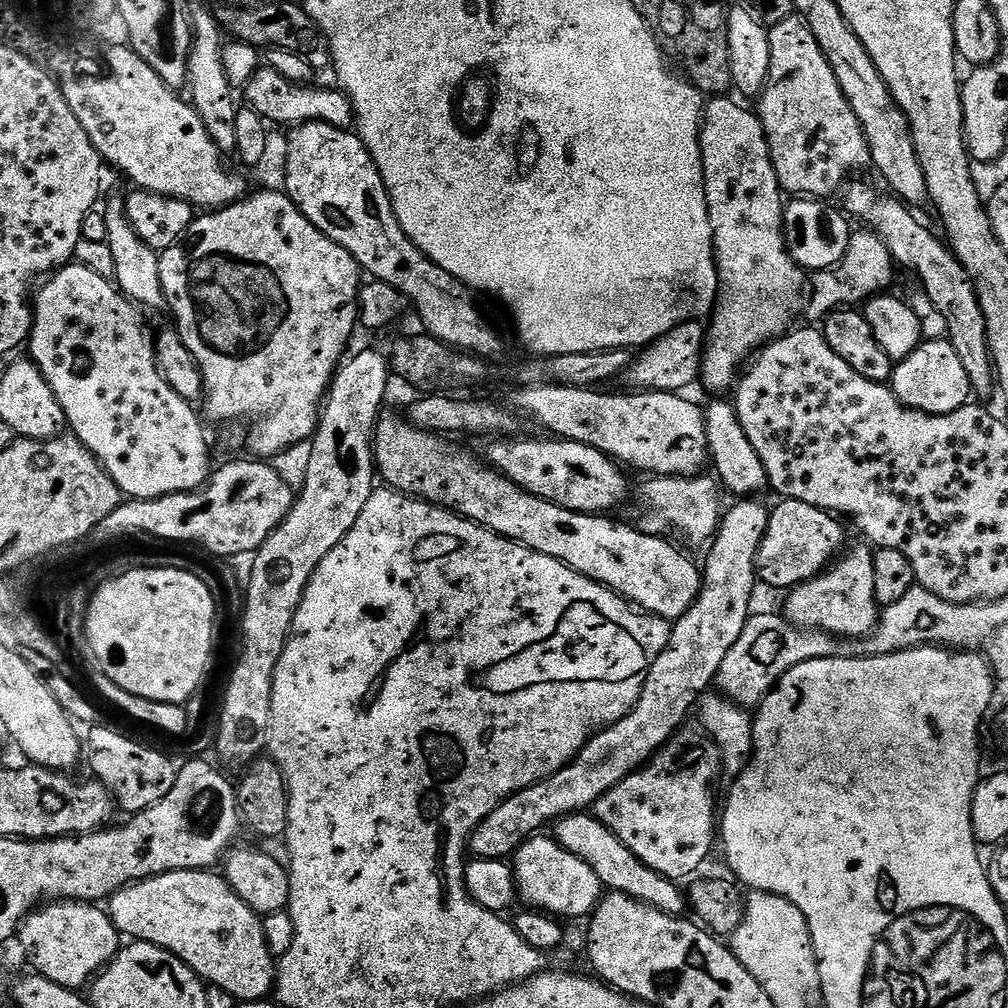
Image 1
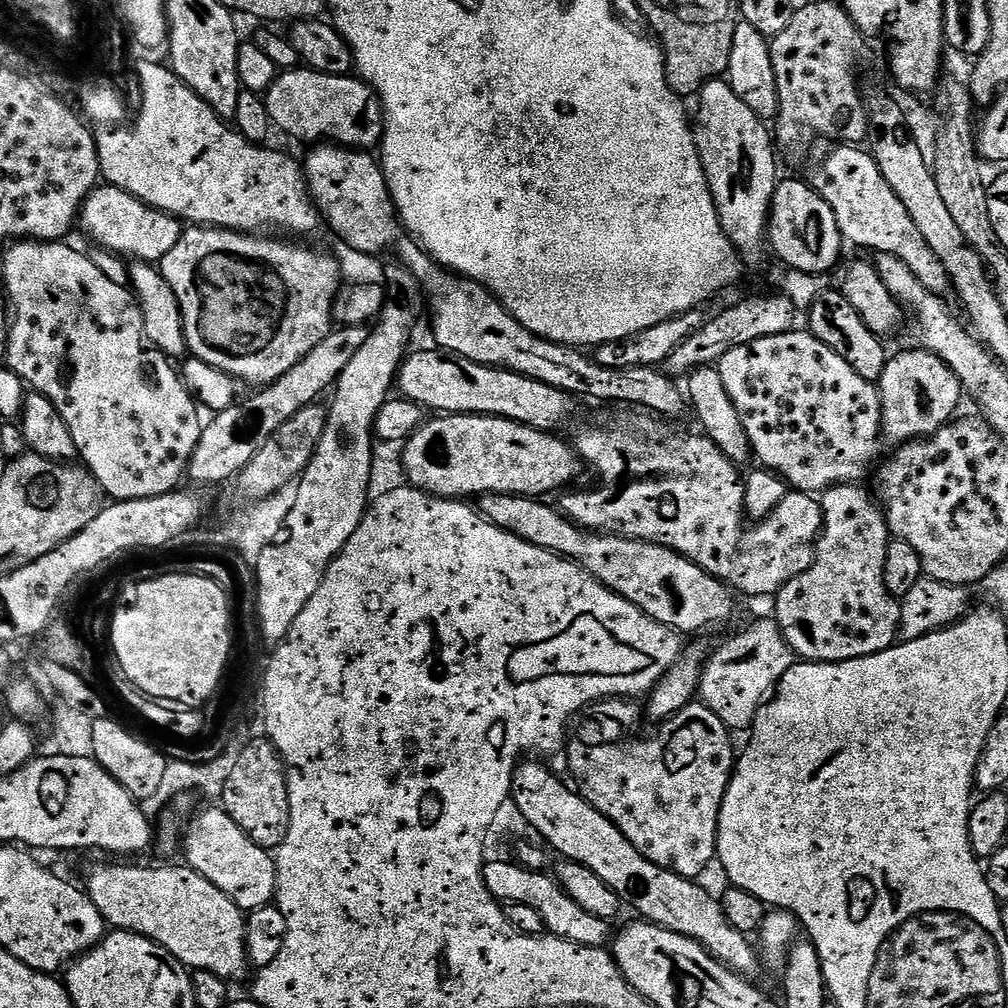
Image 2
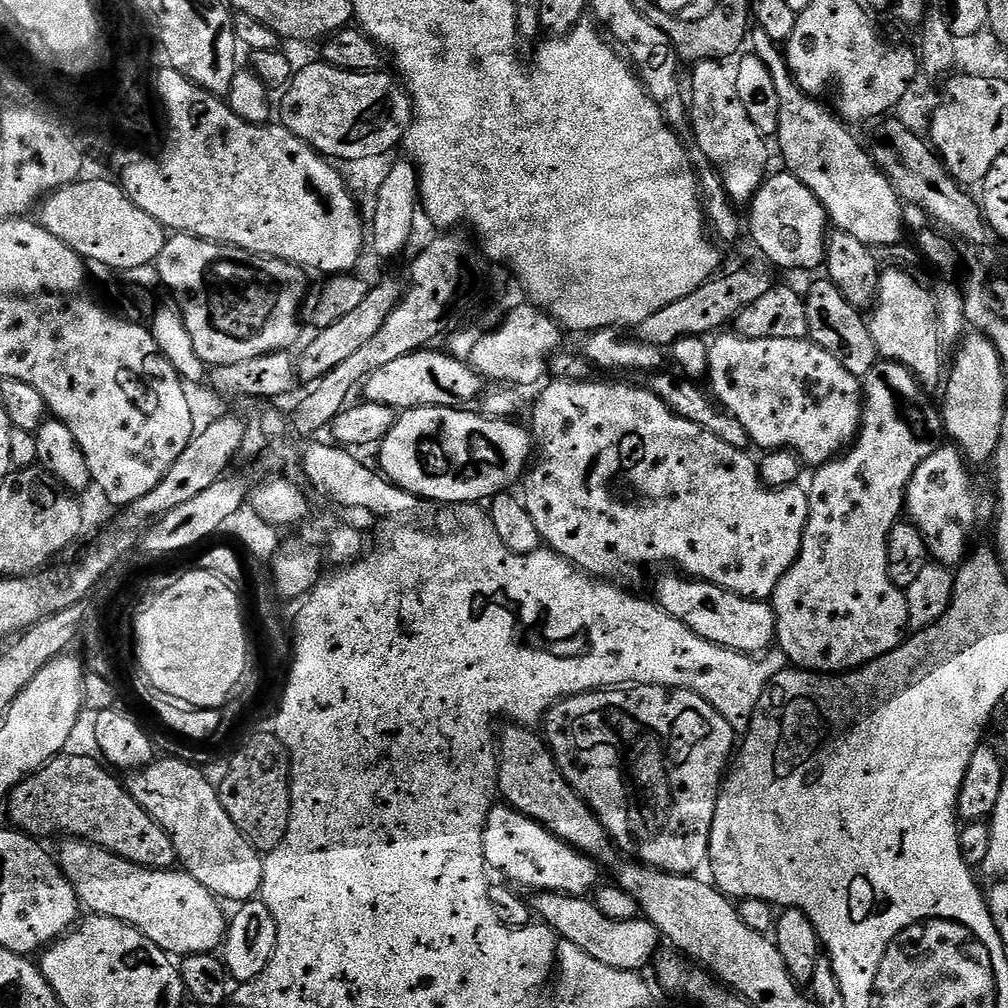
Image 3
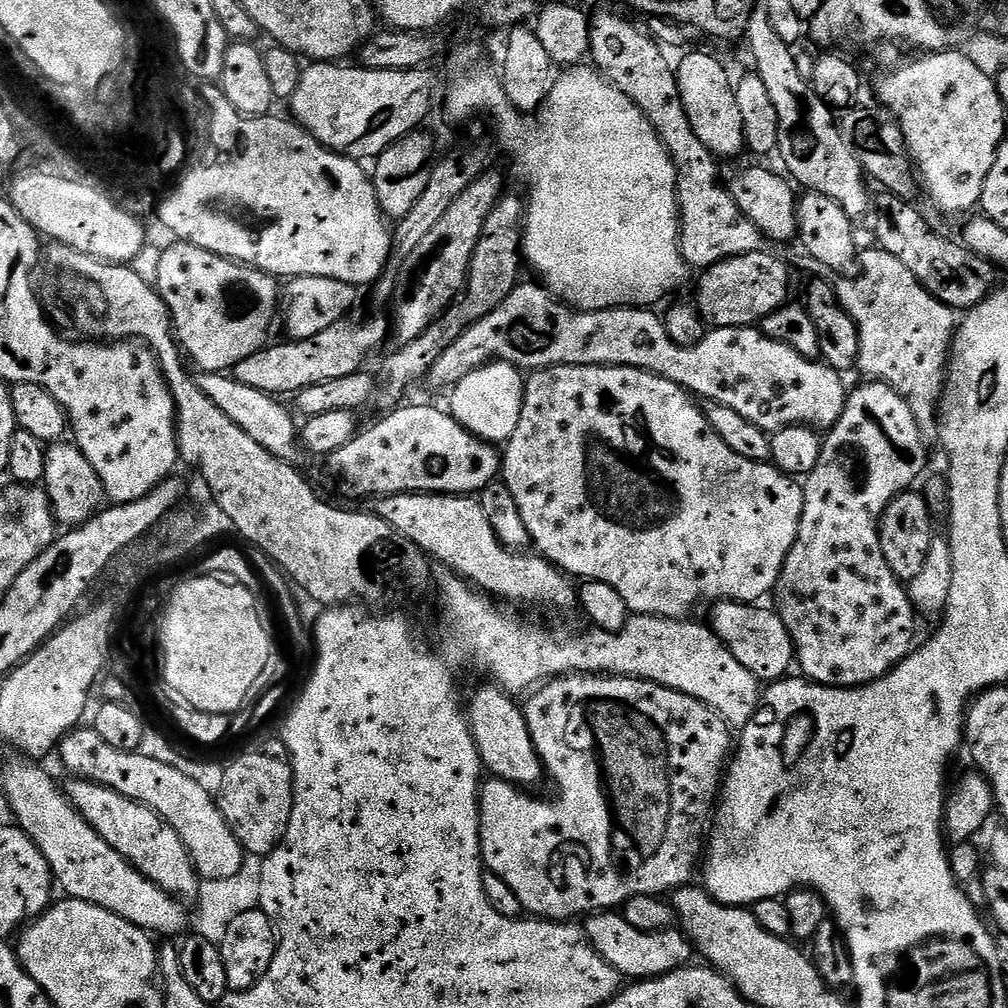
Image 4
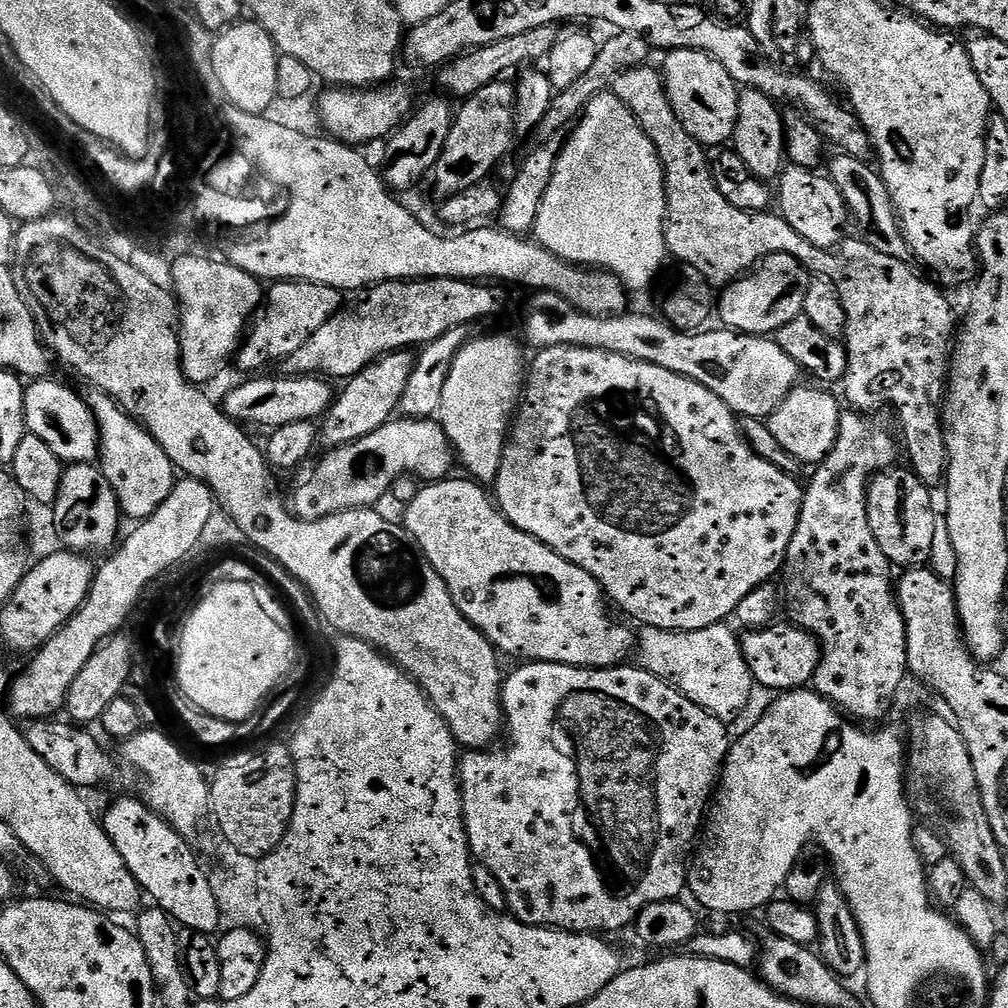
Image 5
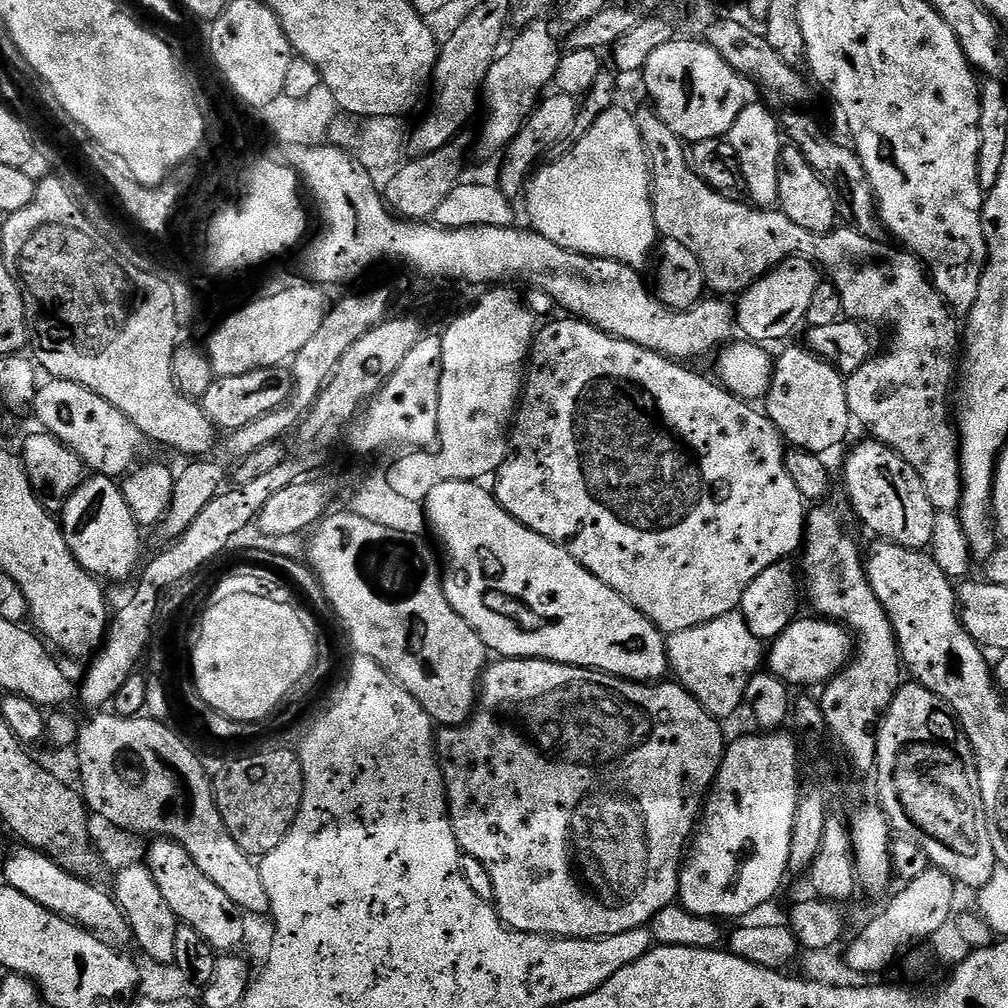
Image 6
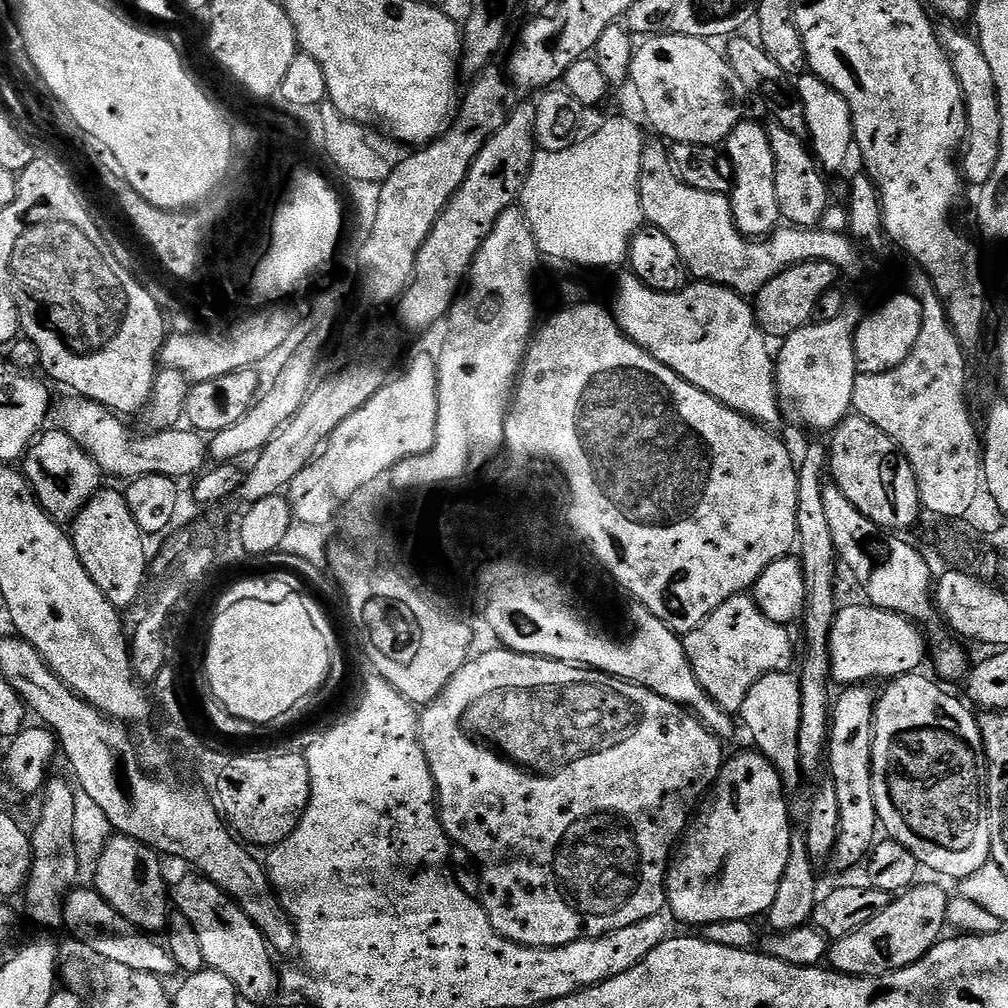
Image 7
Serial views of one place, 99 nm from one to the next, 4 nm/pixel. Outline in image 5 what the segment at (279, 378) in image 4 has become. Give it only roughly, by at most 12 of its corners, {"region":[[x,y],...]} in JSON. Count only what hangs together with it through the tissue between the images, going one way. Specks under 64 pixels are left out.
{"region":[[373,284],[286,364],[354,377],[388,353],[498,315],[503,287]]}

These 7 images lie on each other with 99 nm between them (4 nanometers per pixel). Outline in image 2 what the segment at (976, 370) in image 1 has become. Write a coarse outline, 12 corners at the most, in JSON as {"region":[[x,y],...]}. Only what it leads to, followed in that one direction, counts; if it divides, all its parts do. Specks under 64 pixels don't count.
{"region":[[836,149],[810,183],[841,237],[894,255],[926,290],[950,274],[871,151]]}

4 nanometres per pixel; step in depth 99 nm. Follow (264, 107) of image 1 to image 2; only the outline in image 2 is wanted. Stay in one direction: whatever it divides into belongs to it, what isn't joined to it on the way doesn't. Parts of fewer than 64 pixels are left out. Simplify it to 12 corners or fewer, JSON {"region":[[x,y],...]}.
{"region":[[281,71],[263,93],[296,140],[372,150],[384,110],[355,75]]}

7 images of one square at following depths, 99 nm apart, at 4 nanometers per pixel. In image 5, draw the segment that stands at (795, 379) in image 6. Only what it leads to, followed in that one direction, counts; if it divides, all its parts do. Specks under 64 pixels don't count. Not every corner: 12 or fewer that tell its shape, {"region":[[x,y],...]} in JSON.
{"region":[[797,386],[767,417],[801,465],[825,460],[842,404]]}

